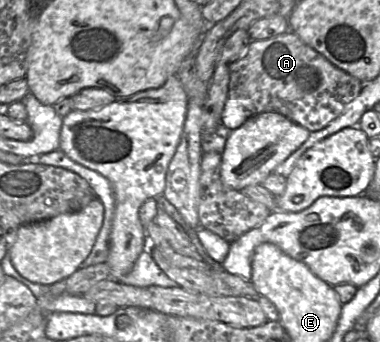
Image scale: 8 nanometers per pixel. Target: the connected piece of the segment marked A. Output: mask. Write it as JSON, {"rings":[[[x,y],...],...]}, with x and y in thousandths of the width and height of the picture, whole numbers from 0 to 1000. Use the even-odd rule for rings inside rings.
{"rings":[[[763,85],[721,108],[661,117],[639,161],[605,193],[600,284],[582,360],[605,380],[634,368],[653,345],[689,327],[732,327],[813,383],[837,383],[897,333],[939,284],[955,240],[876,190],[847,158],[803,129]]]}

